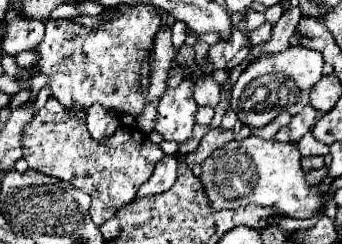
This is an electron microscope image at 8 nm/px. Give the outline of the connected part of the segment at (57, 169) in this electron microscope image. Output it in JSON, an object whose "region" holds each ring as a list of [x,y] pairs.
{"region":[[[50,98],[22,134],[24,160],[32,170],[70,182],[82,192],[92,196],[90,216],[100,227],[114,216],[114,212],[136,198],[138,188],[148,182],[156,162],[164,156],[158,144],[150,142],[136,126],[122,126],[106,142],[98,142],[86,128],[86,116],[72,116],[72,108],[62,106],[56,98]]]}

